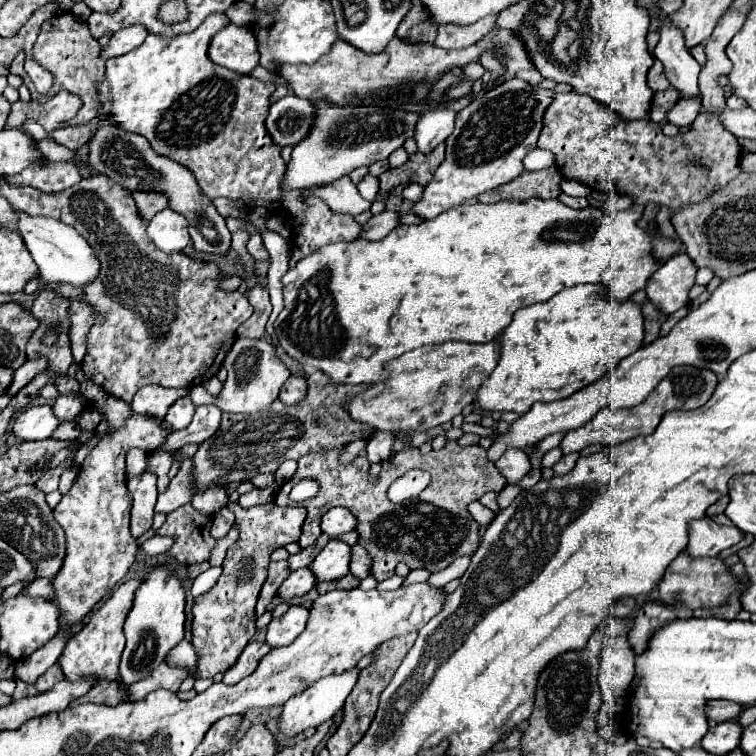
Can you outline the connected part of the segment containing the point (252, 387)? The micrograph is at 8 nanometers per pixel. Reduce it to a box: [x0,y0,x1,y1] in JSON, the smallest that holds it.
[221,338,291,414]

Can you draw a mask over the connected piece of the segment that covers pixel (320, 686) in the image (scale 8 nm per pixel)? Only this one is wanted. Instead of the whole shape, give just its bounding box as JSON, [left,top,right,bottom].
[277,668,359,740]

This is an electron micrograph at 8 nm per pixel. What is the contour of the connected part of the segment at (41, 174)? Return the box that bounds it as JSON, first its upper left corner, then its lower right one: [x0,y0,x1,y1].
[5,162,81,194]

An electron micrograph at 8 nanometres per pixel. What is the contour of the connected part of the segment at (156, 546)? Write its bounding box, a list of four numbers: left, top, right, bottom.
[141,536,175,556]

